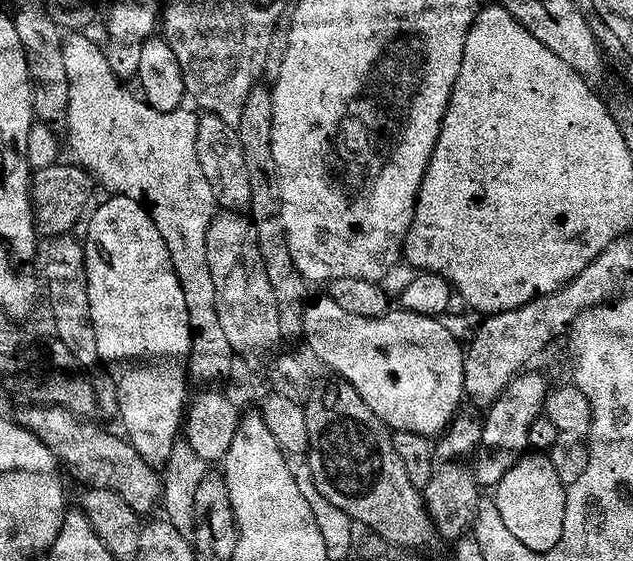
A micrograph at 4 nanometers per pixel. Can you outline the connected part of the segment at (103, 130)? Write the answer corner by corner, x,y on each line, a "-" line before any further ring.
70,34
63,39
62,53
64,54
64,70
68,74
68,114
64,121
66,128
66,140
70,143
70,152
75,161
81,167
85,168
99,185
102,184
107,189
107,193
116,196
127,196
136,202
140,202
146,207
146,212
156,222
156,230
160,230
160,238
164,238
164,246
168,246
168,254
172,258
172,266
176,270
176,278
180,278
180,290
184,290
184,306
188,306
188,322
190,323
190,363
188,365
188,376
191,381
199,380
202,386
210,386
213,380
218,380
221,376
229,377
231,375
232,365
236,360
234,348
228,342
228,337
224,335
224,329
220,327
220,314
216,306
216,286
212,286
212,274
208,270
208,246
206,245
206,235
208,226
212,222
216,211
216,201
212,194
212,186
208,186
208,178
204,178
204,170
200,170
200,158
196,158
196,126
198,125
199,113
197,111
189,112
186,106
181,106
174,110
161,112
153,109
146,104
141,95
132,93
126,89
127,85
119,81
117,74
108,66
108,58
103,45
94,40
89,40
86,34

